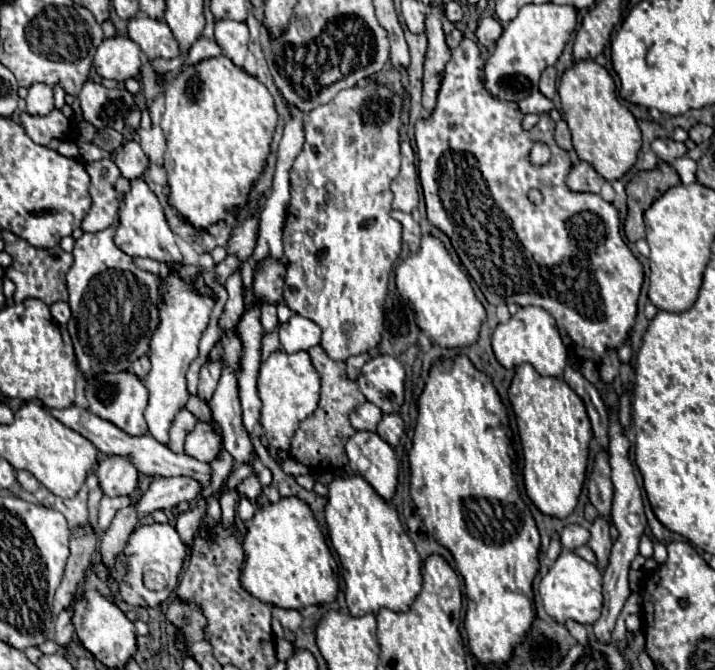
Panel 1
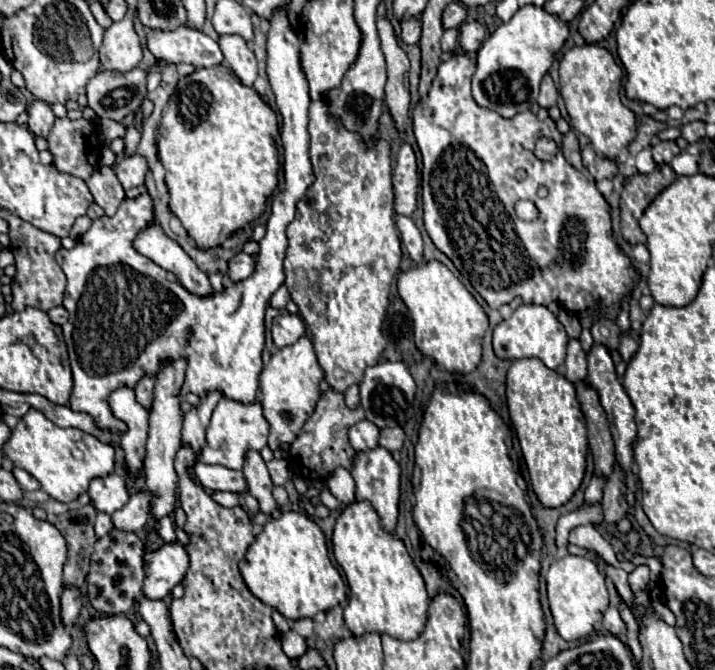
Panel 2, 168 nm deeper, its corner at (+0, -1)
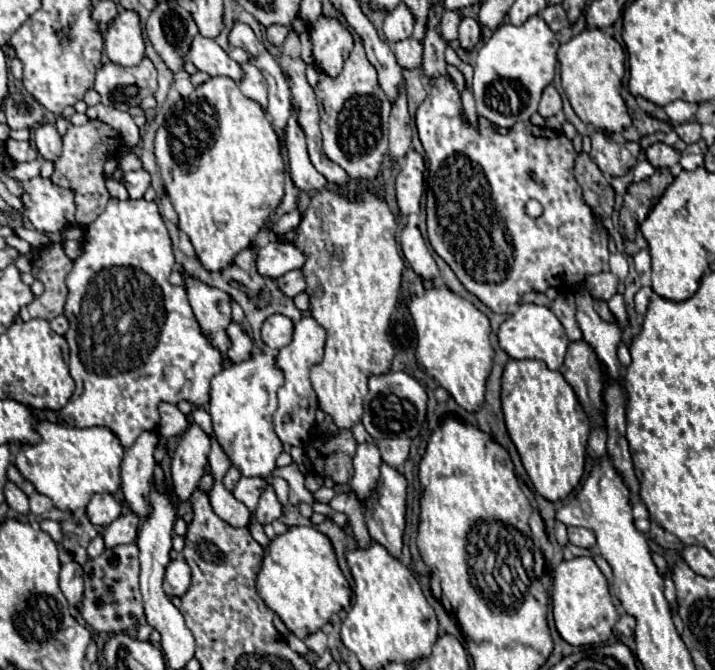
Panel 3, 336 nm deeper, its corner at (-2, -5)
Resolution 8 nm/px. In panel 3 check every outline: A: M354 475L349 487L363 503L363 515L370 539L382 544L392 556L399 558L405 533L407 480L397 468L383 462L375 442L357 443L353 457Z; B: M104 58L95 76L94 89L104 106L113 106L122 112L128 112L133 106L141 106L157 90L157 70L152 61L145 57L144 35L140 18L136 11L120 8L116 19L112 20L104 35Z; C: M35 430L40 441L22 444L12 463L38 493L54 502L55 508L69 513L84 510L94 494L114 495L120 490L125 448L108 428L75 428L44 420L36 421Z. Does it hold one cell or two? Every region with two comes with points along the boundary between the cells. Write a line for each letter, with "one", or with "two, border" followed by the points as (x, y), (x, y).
A: two, border (383, 462), (379, 466), (379, 475), (376, 483), (362, 501)
B: two, border (144, 56), (137, 64), (131, 66), (117, 65), (109, 60), (105, 60)
C: one

